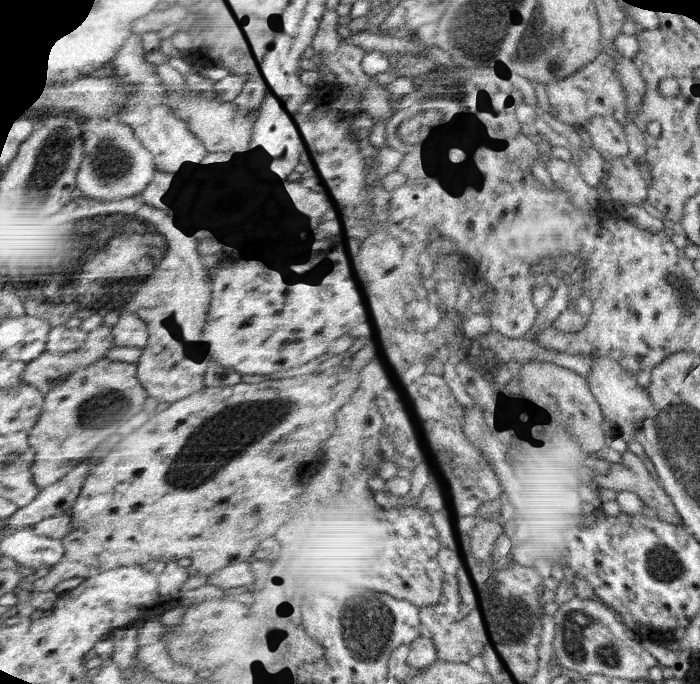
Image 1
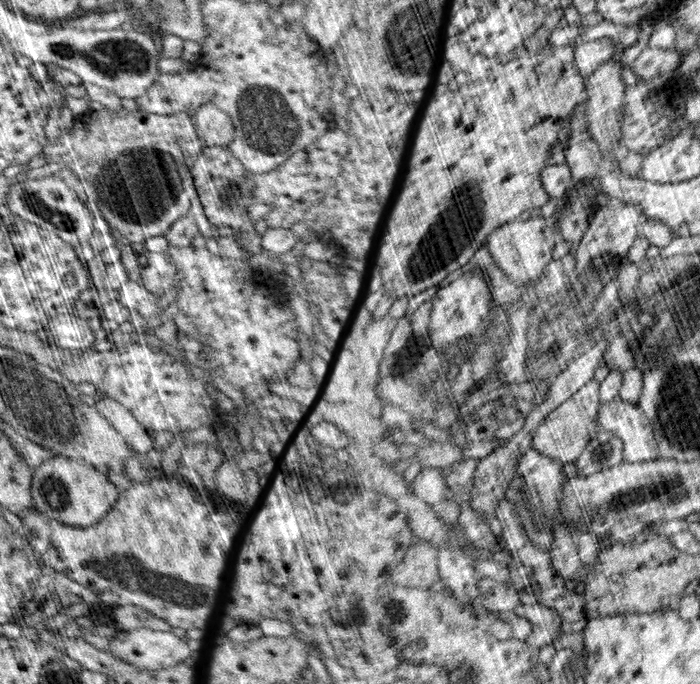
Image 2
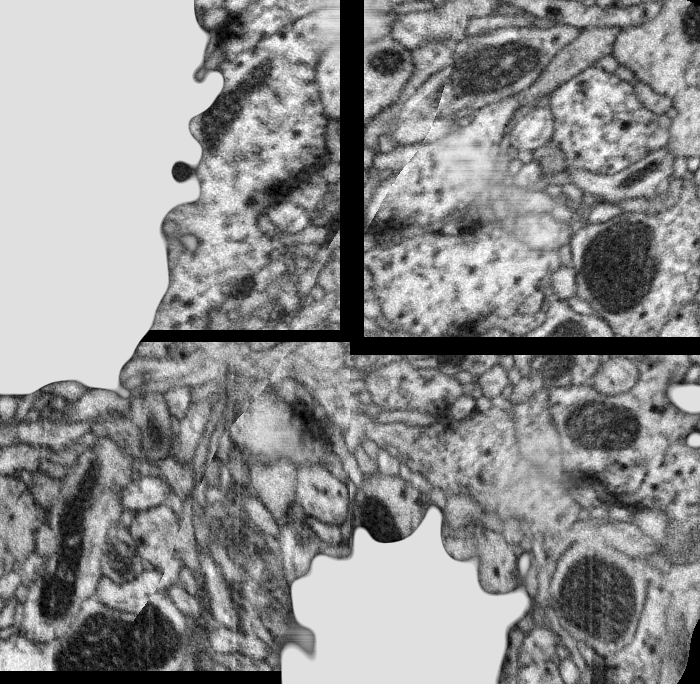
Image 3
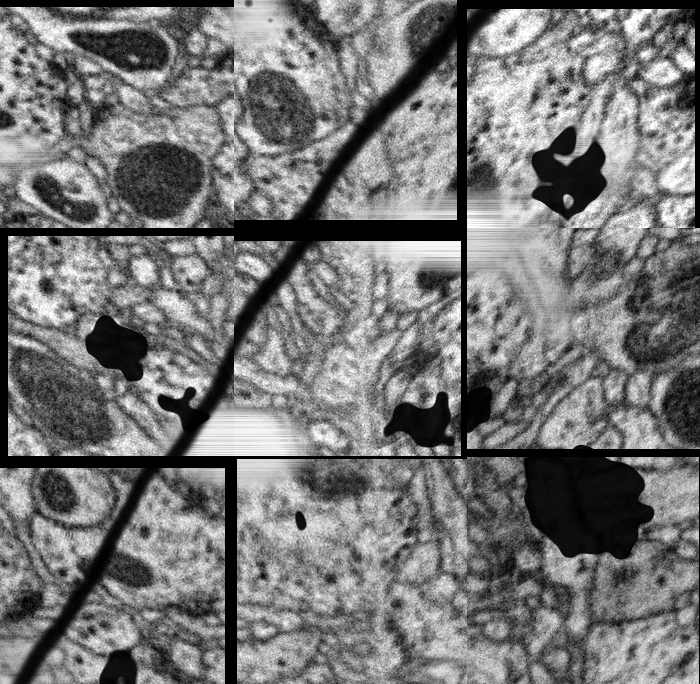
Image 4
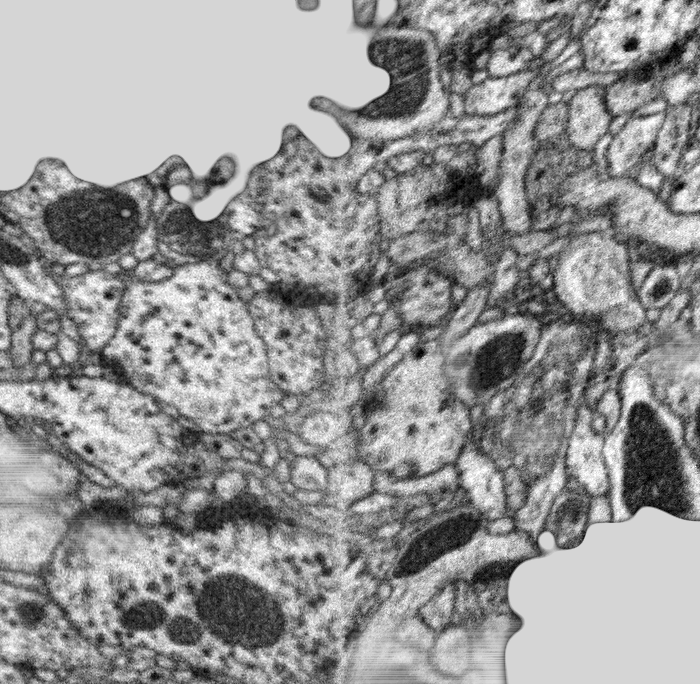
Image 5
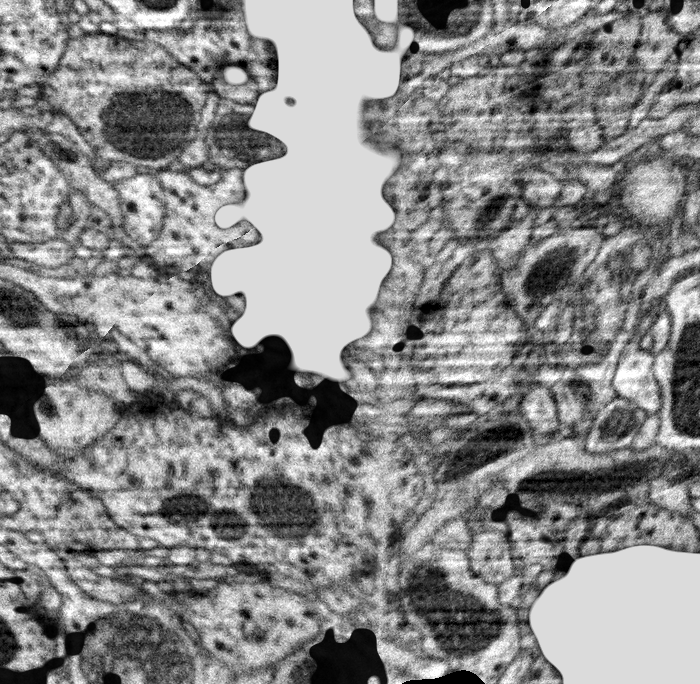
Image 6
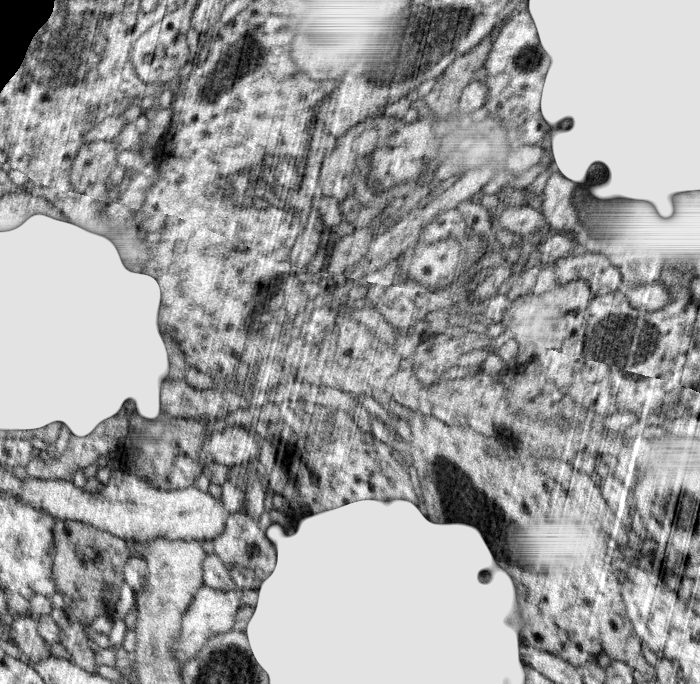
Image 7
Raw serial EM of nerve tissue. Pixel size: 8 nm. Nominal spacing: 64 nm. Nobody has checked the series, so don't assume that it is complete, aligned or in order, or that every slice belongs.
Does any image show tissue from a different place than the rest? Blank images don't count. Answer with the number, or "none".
none

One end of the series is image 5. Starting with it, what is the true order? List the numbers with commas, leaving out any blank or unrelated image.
5, 6, 3, 2, 4, 7, 1

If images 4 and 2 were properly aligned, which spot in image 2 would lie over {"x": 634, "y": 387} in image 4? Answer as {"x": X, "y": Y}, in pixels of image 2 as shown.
{"x": 630, "y": 393}

